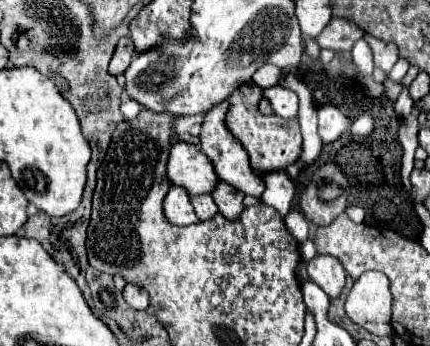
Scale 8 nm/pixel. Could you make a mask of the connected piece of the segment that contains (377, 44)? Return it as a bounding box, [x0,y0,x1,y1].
[364,34,398,74]

